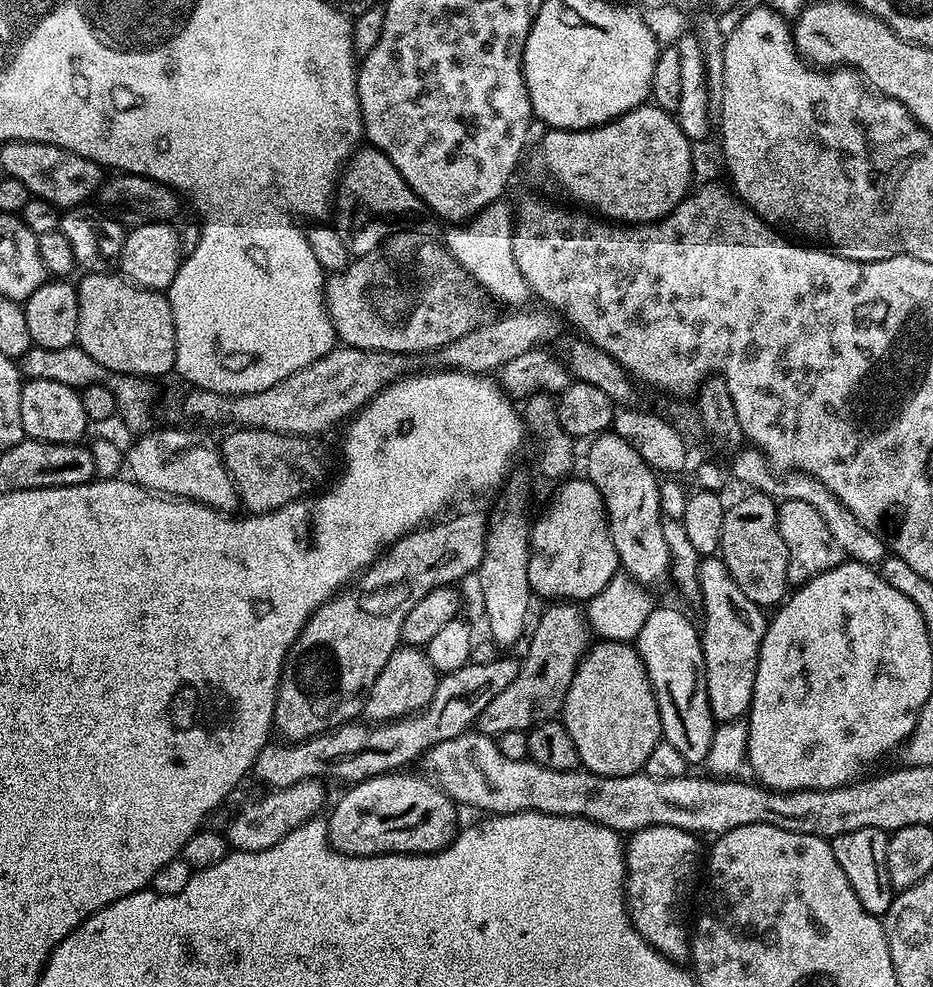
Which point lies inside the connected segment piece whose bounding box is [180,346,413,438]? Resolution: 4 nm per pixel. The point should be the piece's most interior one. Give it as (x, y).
(336, 386)

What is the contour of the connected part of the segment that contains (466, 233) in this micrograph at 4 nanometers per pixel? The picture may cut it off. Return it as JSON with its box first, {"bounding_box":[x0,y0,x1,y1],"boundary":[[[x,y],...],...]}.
{"bounding_box":[442,198,530,306],"boundary":[[[501,198],[490,202],[490,206],[483,208],[472,219],[453,223],[449,227],[452,229],[442,237],[442,243],[469,277],[477,280],[496,299],[504,304],[512,304],[508,306],[524,306],[529,303],[530,293],[526,278],[514,260],[514,208],[506,201]]]}

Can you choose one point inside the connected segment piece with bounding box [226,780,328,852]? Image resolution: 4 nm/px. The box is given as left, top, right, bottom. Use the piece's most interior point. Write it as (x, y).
(264, 823)

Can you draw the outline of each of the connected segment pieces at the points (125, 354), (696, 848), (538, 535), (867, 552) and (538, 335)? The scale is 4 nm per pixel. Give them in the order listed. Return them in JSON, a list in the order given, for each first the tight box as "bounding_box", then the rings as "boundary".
[{"bounding_box":[76,272,176,378],"boundary":[[[92,272],[84,276],[76,284],[78,294],[78,334],[76,344],[94,362],[98,362],[109,373],[121,376],[142,376],[157,378],[171,373],[176,367],[176,331],[174,330],[174,314],[163,291],[150,288],[139,288],[123,275],[111,276],[108,272]]]},{"bounding_box":[624,826,702,962],"boundary":[[[650,826],[627,837],[624,850],[624,899],[628,902],[628,916],[640,937],[654,946],[665,958],[684,962],[690,956],[690,920],[684,917],[684,899],[696,880],[696,871],[702,868],[700,844],[693,833],[674,826]]]},{"bounding_box":[530,479,621,602],"boundary":[[[565,479],[559,485],[561,488],[544,517],[530,528],[530,586],[537,597],[545,596],[548,602],[590,601],[621,571],[618,550],[614,550],[608,529],[604,500],[591,480],[572,479]]]},{"bounding_box":[732,446,886,566],"boundary":[[[751,446],[741,447],[733,456],[736,457],[732,460],[732,472],[742,483],[749,484],[747,486],[749,489],[764,492],[777,502],[785,500],[810,502],[810,506],[814,506],[814,510],[818,510],[818,514],[822,514],[822,522],[826,522],[826,527],[829,528],[830,534],[834,534],[838,546],[842,546],[847,559],[869,566],[879,565],[880,561],[884,559],[886,545],[882,537],[874,534],[874,530],[866,530],[866,526],[862,526],[862,522],[854,514],[854,510],[847,508],[833,492],[826,490],[826,486],[822,486],[822,482],[818,482],[818,478],[795,470],[777,474],[770,467],[768,457],[760,449]]]},{"bounding_box":[430,306,562,374],"boundary":[[[547,306],[532,307],[509,311],[512,312],[509,316],[500,316],[497,320],[490,321],[489,324],[477,323],[475,328],[462,334],[462,338],[450,342],[444,348],[437,348],[431,353],[430,360],[436,363],[433,365],[444,370],[481,374],[495,373],[506,362],[510,362],[510,358],[518,358],[518,354],[526,354],[532,348],[545,345],[546,340],[554,339],[555,341],[561,335],[562,317],[559,312]]]}]

